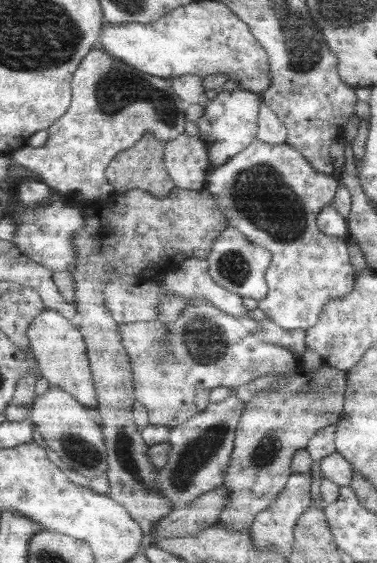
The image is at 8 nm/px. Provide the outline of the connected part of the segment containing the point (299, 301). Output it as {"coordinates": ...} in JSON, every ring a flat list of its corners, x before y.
{"coordinates":[[258,139,227,163,208,170,205,189,217,202,228,225,272,255,265,274,268,292,258,301,258,308,279,327,308,330,317,325,328,301,344,298,353,289,349,235,325,235,316,224,321,208,332,205,337,184,335,173,313,169,304,155,290,145,269,145]]}

